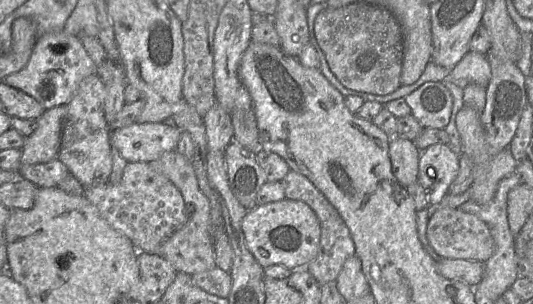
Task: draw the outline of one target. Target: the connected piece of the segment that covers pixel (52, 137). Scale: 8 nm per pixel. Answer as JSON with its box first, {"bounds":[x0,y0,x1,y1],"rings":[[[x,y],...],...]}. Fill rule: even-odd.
{"bounds":[20,104,66,165],"rings":[[[66,104],[43,112],[37,119],[36,130],[25,139],[20,165],[47,163],[57,159],[66,114]]]}

